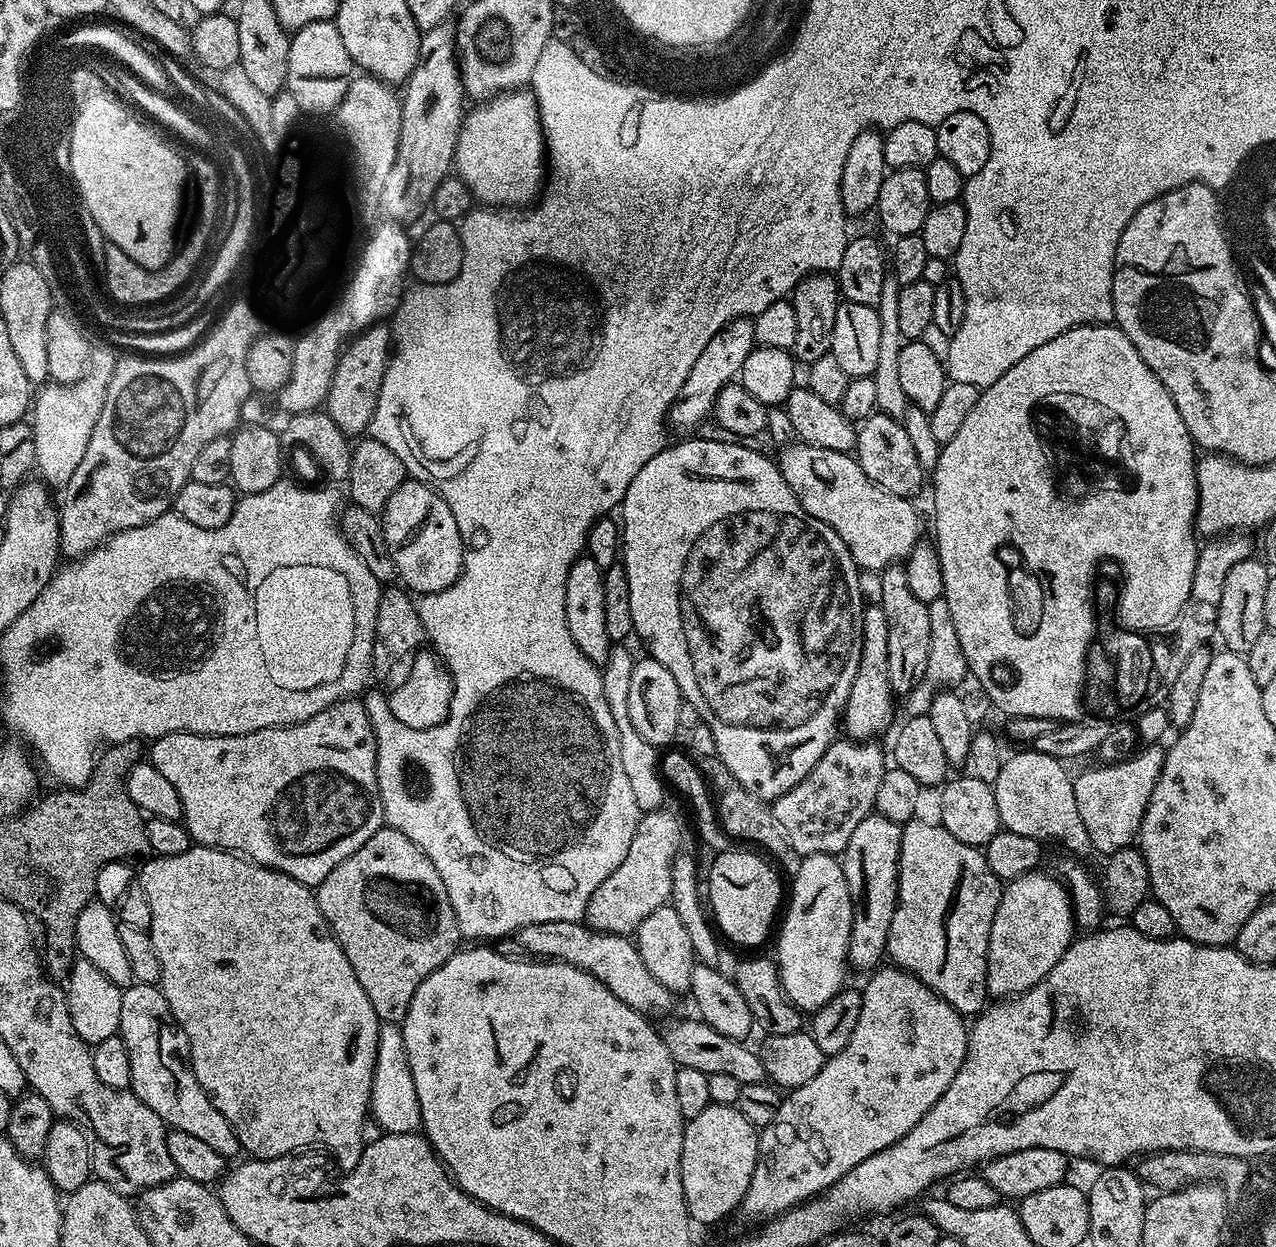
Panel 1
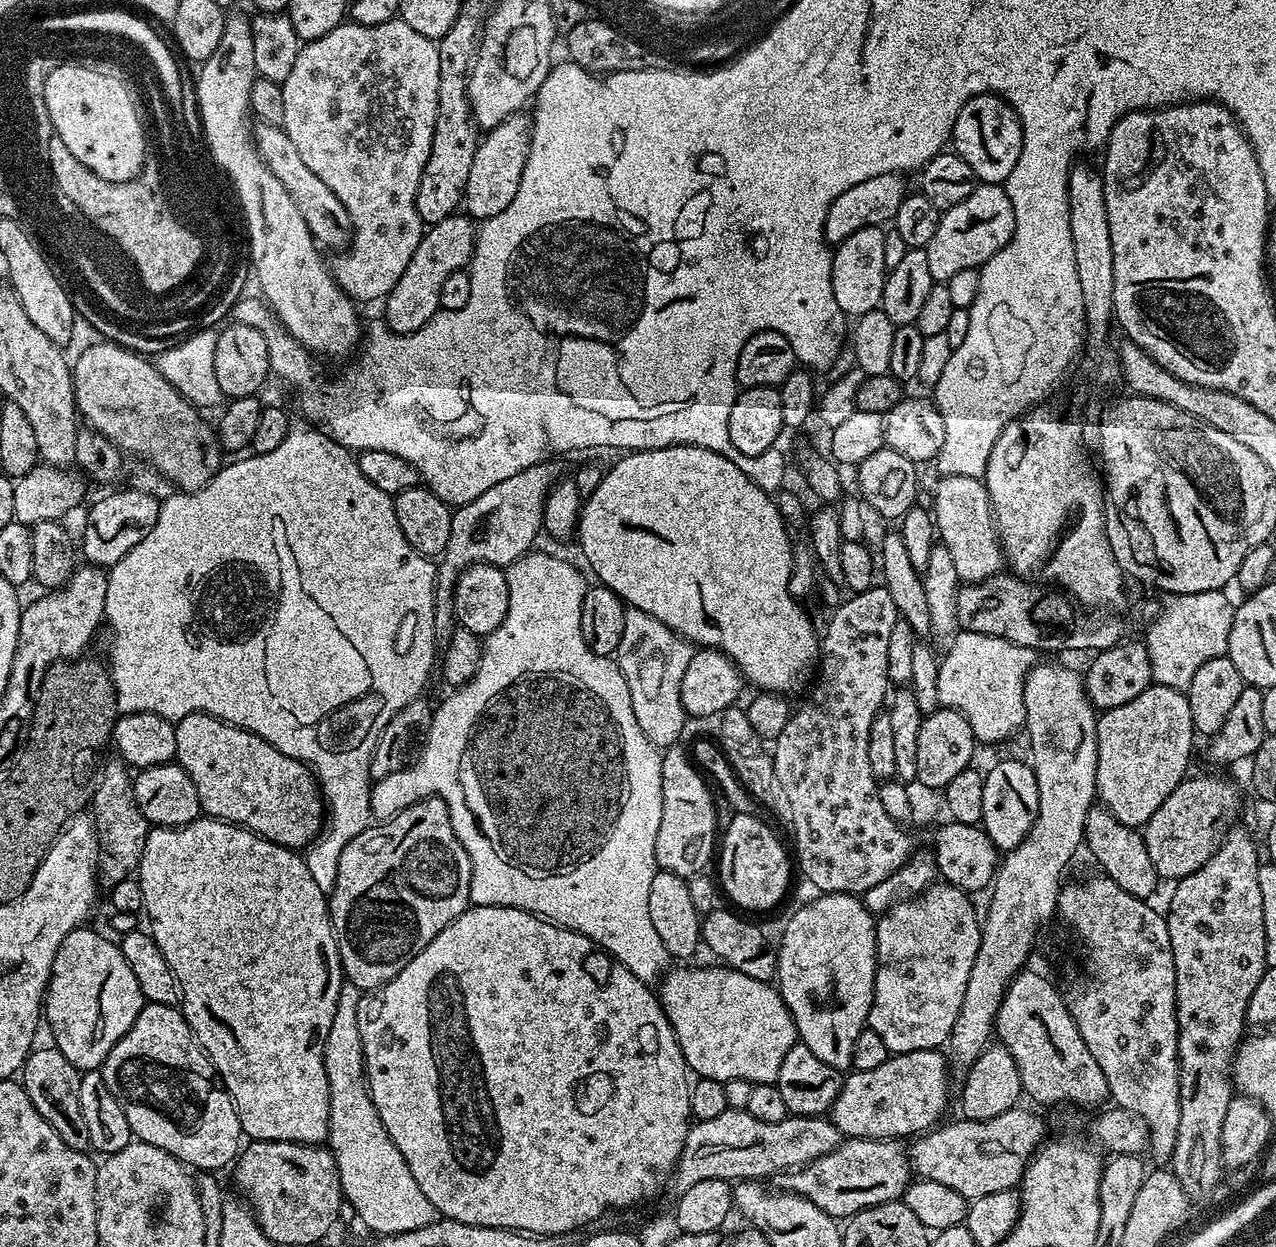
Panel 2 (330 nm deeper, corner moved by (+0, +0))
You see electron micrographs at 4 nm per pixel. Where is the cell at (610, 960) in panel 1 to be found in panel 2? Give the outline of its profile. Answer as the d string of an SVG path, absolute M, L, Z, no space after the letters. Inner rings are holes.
M727 966L676 967L659 981L658 999L689 1069L706 1080L775 1084L782 1058L798 1043L794 1018L779 991Z

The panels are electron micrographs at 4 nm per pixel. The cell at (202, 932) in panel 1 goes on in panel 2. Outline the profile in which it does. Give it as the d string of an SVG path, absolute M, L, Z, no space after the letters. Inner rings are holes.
M201 818L190 822L181 828L158 828L153 827L146 838L146 846L142 850L142 858L138 869L138 879L142 886L142 898L144 899L143 915L148 915L147 927L150 929L154 942L158 942L158 950L162 950L162 958L170 962L170 970L174 970L174 978L178 978L180 987L180 1003L178 1005L183 1012L186 1022L190 1026L193 1036L196 1037L200 1047L204 1049L208 1059L216 1067L216 1074L224 1089L232 1096L232 1101L238 1114L240 1131L249 1141L254 1140L289 1140L295 1144L323 1145L328 1139L328 1119L330 1118L330 1086L326 1078L326 1062L324 1061L324 1044L328 1041L330 1024L334 1022L334 1012L338 1010L338 994L346 982L344 969L340 967L340 955L336 945L336 936L332 932L332 919L328 916L328 896L322 890L318 890L318 882L310 875L307 859L299 851L283 848L266 838L262 838L257 832L251 832L249 828L241 828L239 824L228 824L225 820L213 820Z

